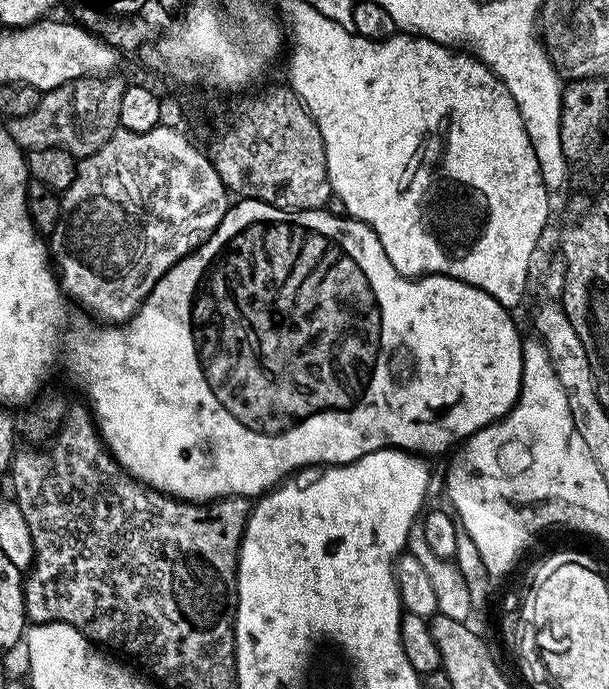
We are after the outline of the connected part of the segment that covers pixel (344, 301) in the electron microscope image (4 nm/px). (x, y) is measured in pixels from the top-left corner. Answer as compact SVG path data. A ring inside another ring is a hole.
M237 199L229 207L228 212L218 222L218 226L208 235L203 244L199 244L196 250L188 256L183 256L179 262L171 268L164 277L154 286L143 306L137 310L130 319L119 326L101 327L101 332L88 332L84 336L84 352L76 356L68 364L72 376L76 379L78 387L84 391L87 407L90 409L92 419L96 422L96 431L104 439L104 445L116 461L129 472L135 480L141 480L150 488L157 488L167 496L175 496L178 500L191 500L193 502L207 502L221 500L224 496L247 496L259 498L265 492L272 491L277 484L289 479L297 470L308 470L313 466L331 466L334 464L349 464L366 454L376 452L380 448L399 448L405 452L419 454L425 458L436 456L444 452L448 447L459 445L461 442L473 436L478 430L482 430L488 424L496 420L502 420L504 415L518 402L518 394L522 386L522 358L524 357L524 340L512 321L513 313L502 307L486 290L478 290L461 280L455 280L449 276L421 276L413 278L404 276L398 270L394 270L394 262L386 258L386 250L382 250L382 242L378 242L378 234L370 226L366 226L360 220L353 220L342 216L330 214L327 210L311 208L309 212L297 212L287 208L275 208L261 200Z

